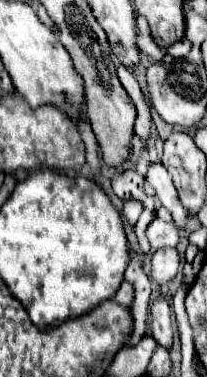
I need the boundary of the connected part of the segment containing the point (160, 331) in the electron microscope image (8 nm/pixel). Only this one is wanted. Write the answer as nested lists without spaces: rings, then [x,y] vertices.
[[[164,297],[154,301],[150,307],[150,327],[152,327],[152,337],[164,349],[170,351],[174,341],[174,327],[172,327],[172,309]]]

